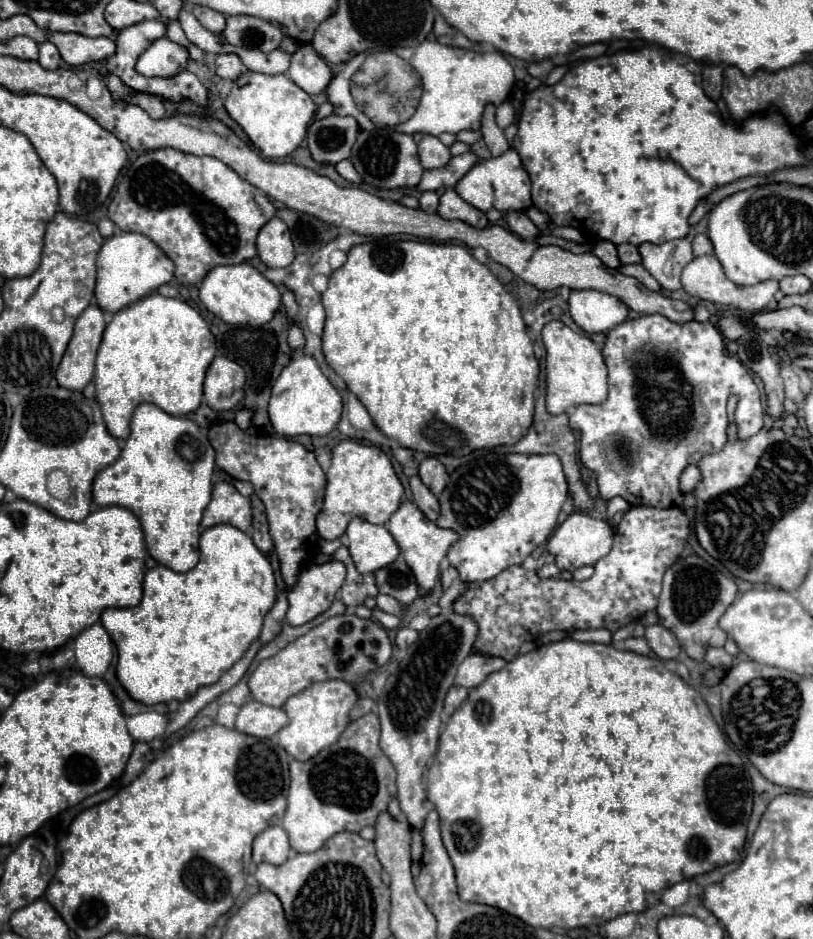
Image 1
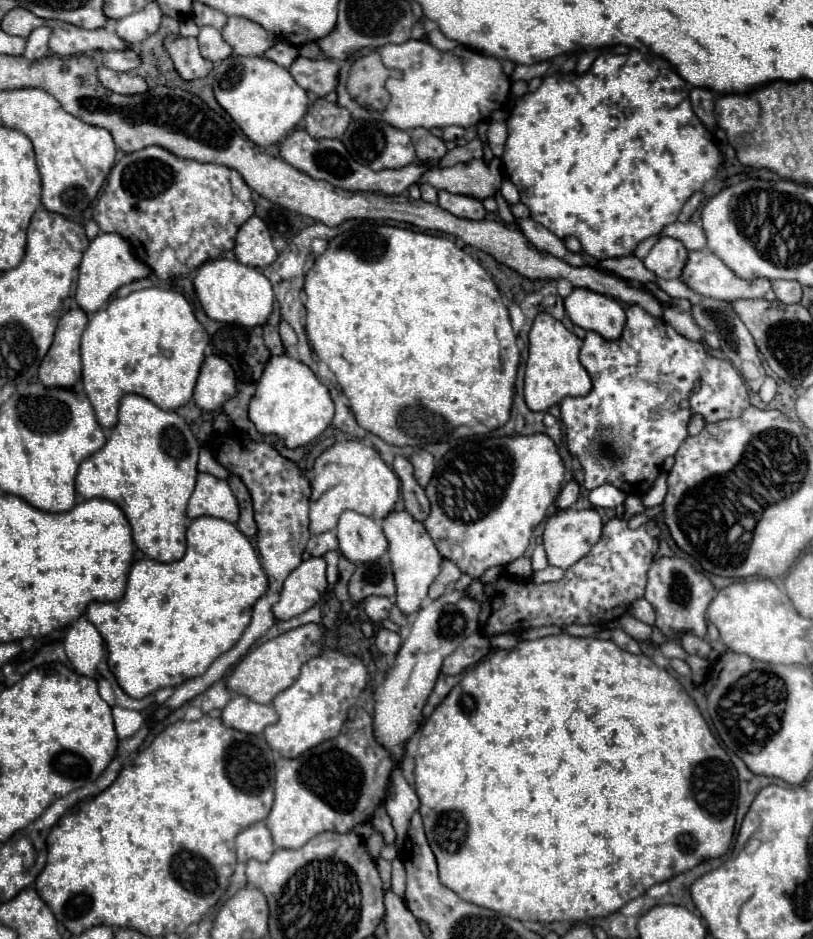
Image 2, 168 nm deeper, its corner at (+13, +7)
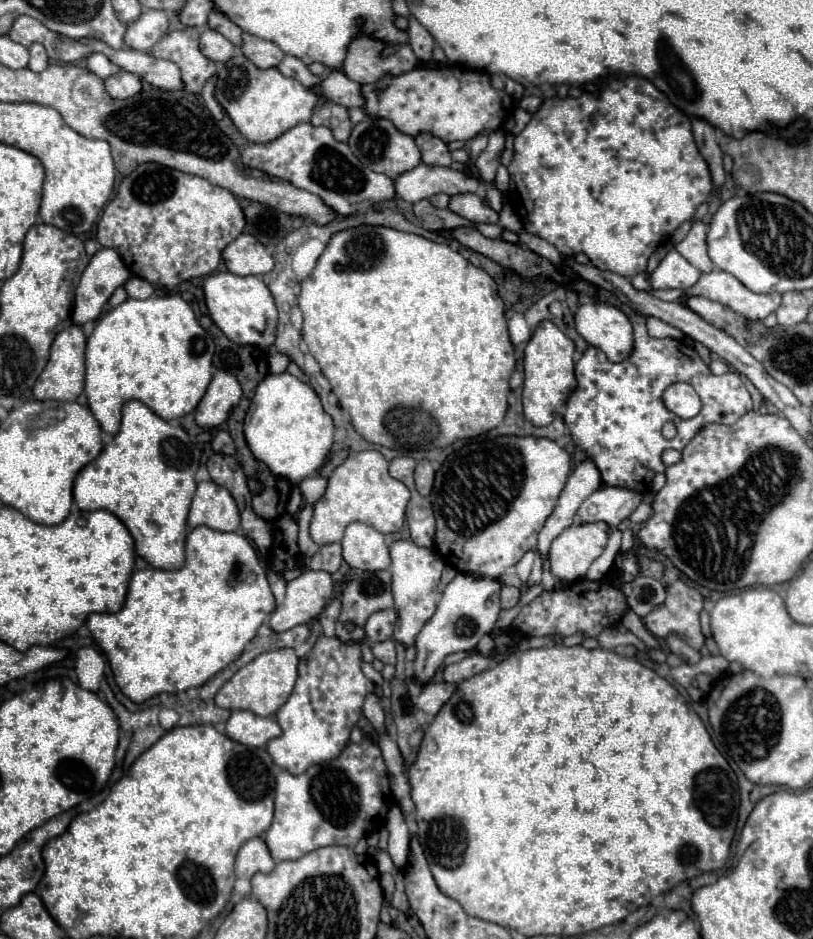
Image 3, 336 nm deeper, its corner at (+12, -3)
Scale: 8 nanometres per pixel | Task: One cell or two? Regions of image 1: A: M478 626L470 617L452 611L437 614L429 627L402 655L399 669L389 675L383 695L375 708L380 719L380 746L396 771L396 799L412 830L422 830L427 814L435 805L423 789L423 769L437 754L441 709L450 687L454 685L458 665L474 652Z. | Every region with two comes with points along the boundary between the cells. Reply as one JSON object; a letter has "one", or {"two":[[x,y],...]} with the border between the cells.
{"A":"one"}

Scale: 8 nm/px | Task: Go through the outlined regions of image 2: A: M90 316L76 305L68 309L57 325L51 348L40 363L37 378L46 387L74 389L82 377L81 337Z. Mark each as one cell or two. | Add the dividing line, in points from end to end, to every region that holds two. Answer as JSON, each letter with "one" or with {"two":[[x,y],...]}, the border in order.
{"A":"one"}

